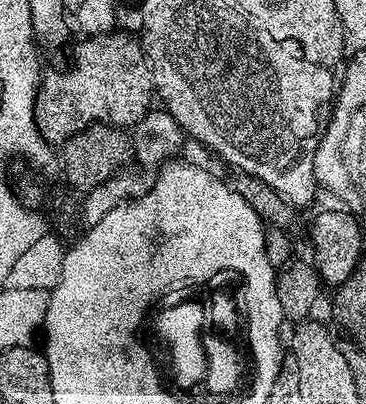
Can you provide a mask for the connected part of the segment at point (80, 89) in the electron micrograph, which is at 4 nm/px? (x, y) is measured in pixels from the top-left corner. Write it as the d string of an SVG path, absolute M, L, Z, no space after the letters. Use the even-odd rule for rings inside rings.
M122 30L104 32L101 36L85 36L73 48L73 65L66 72L46 71L37 88L35 118L37 128L45 143L50 146L64 145L77 132L93 124L111 124L114 128L129 130L148 114L155 104L153 72L149 69L149 60L145 49L136 35L128 36Z

